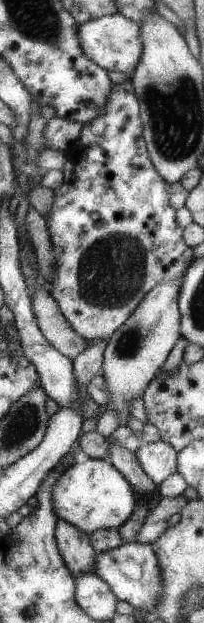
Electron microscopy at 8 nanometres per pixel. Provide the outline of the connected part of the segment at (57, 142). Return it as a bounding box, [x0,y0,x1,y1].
[46,116,84,153]

